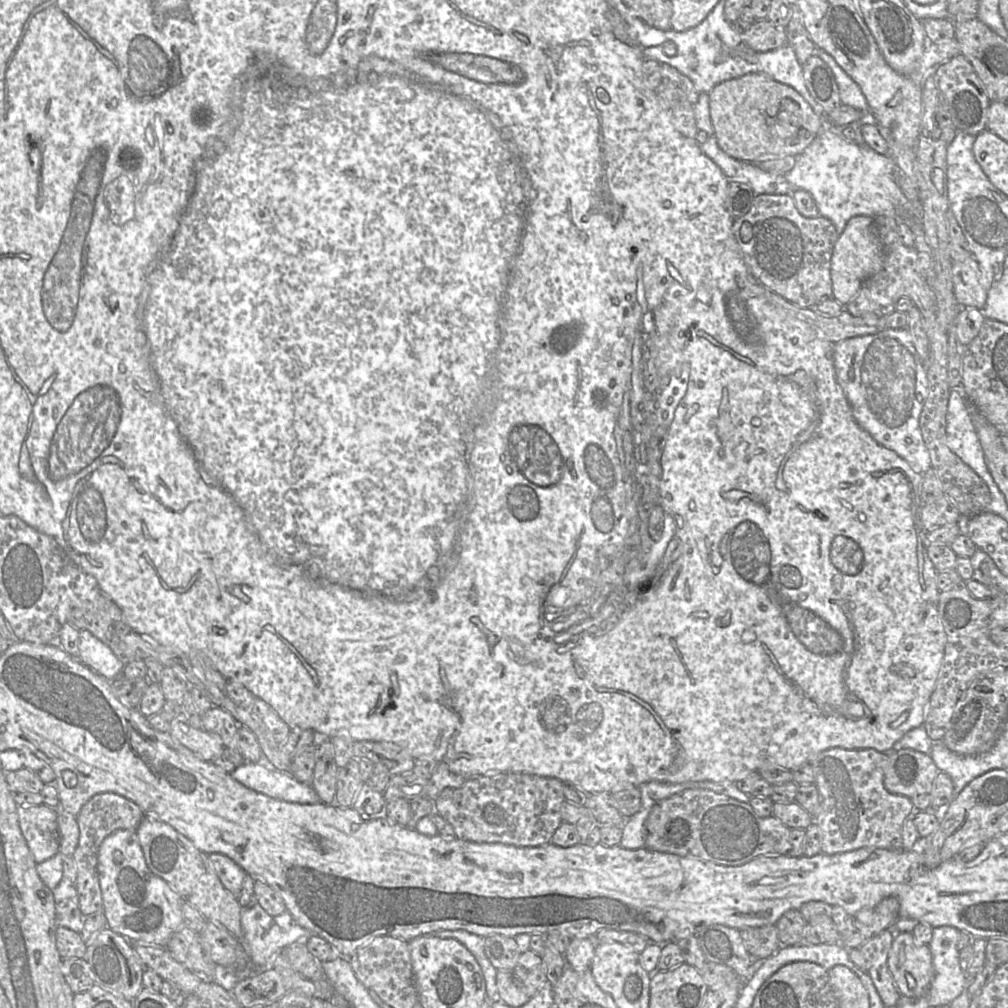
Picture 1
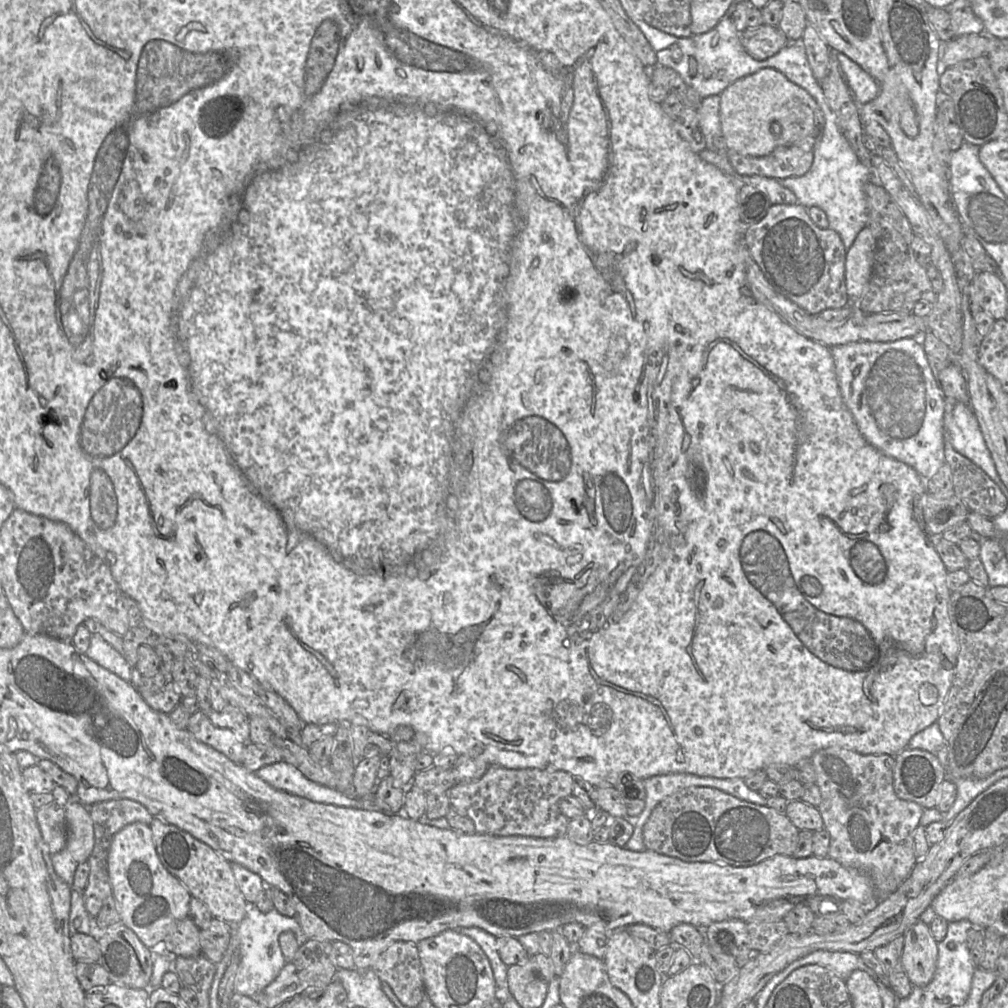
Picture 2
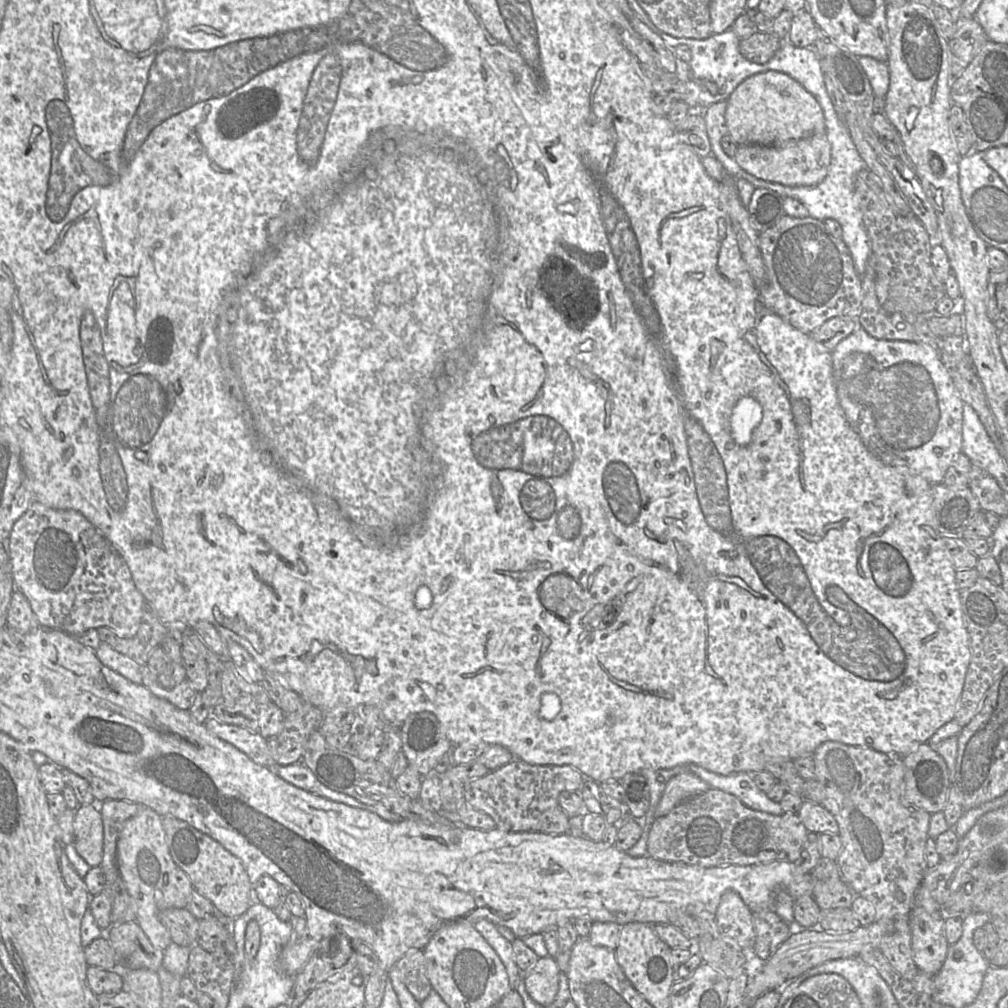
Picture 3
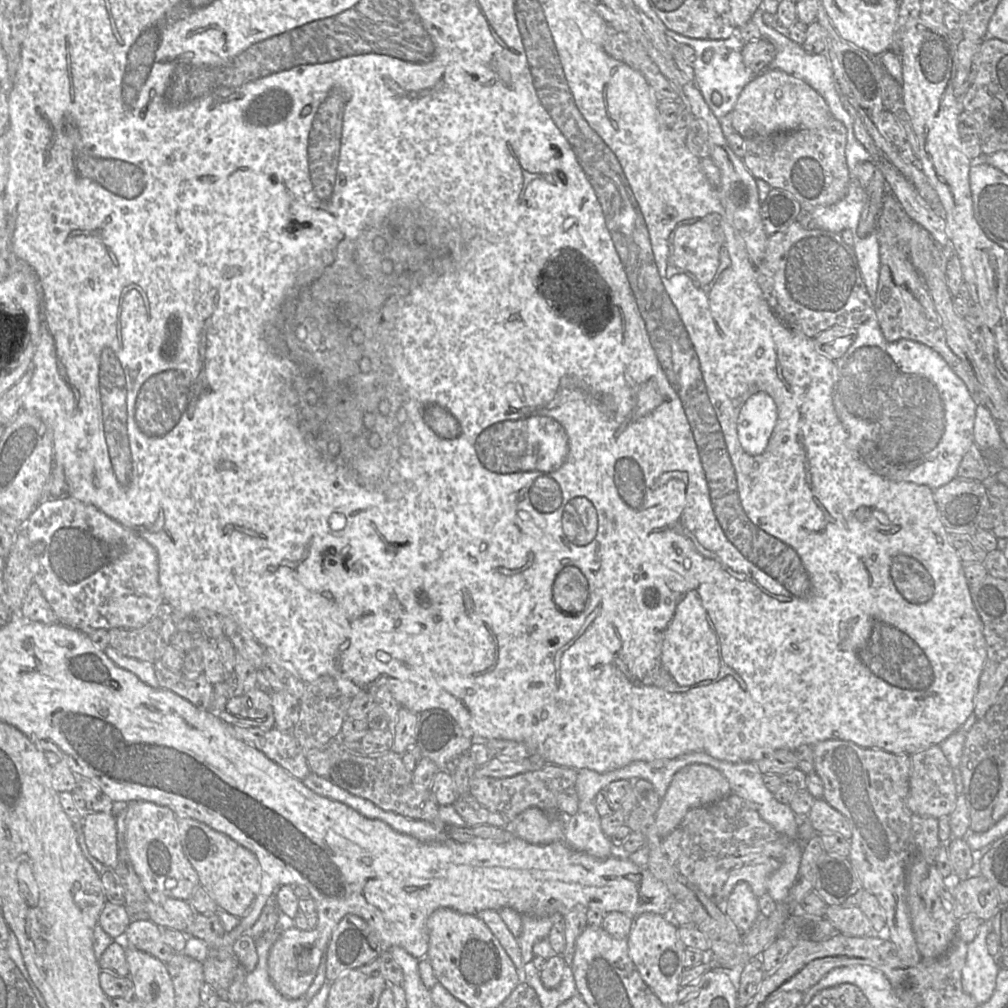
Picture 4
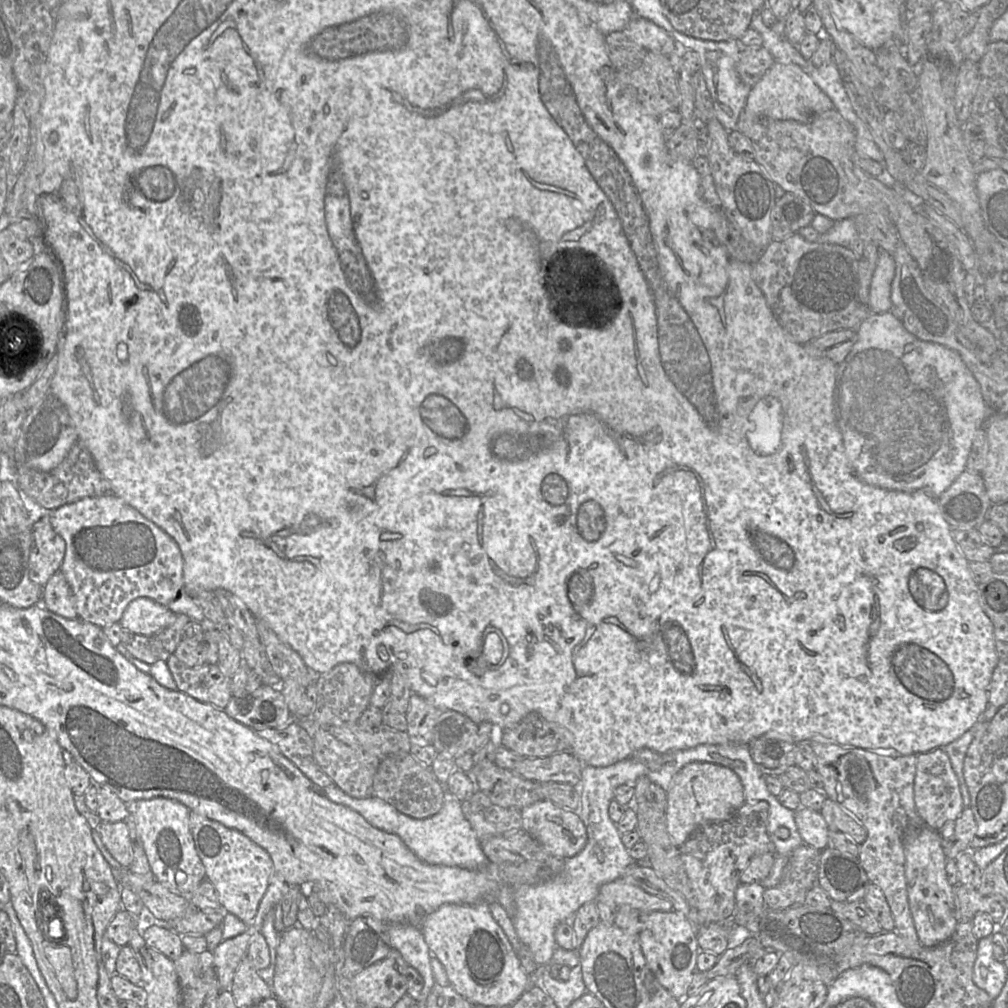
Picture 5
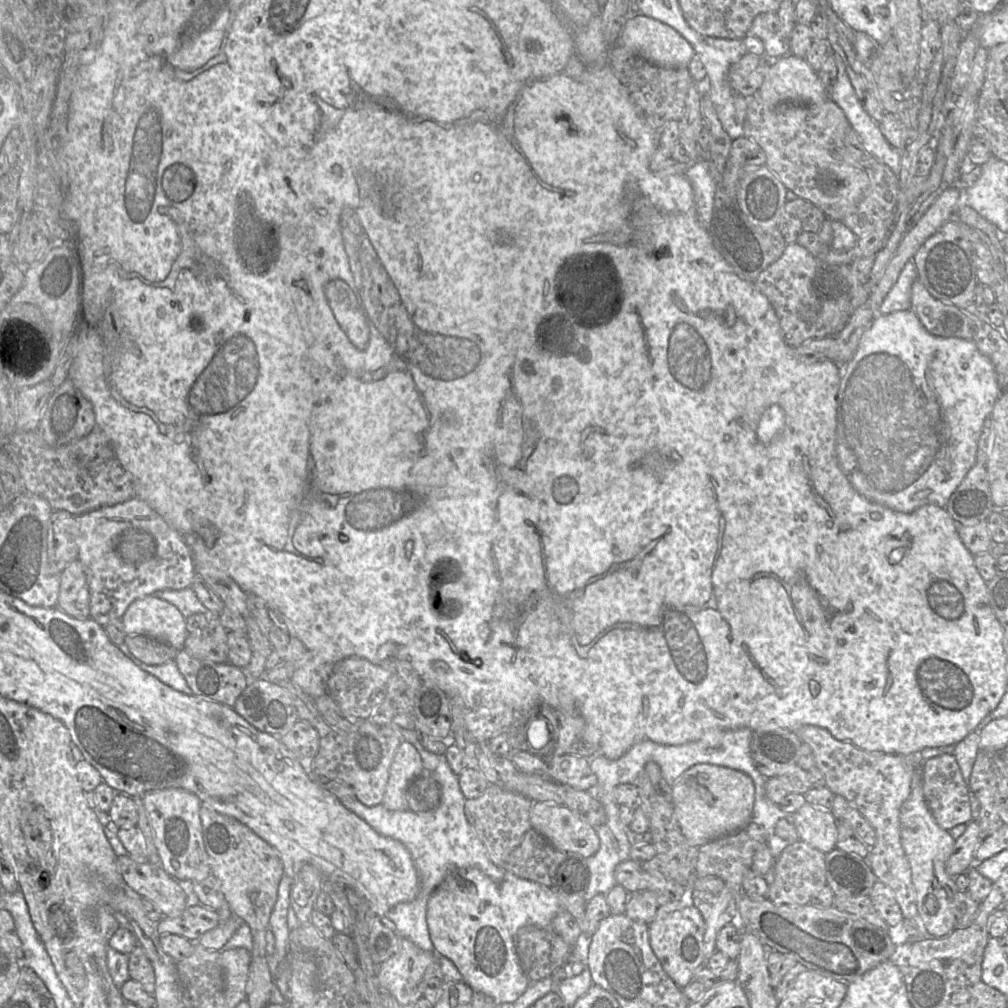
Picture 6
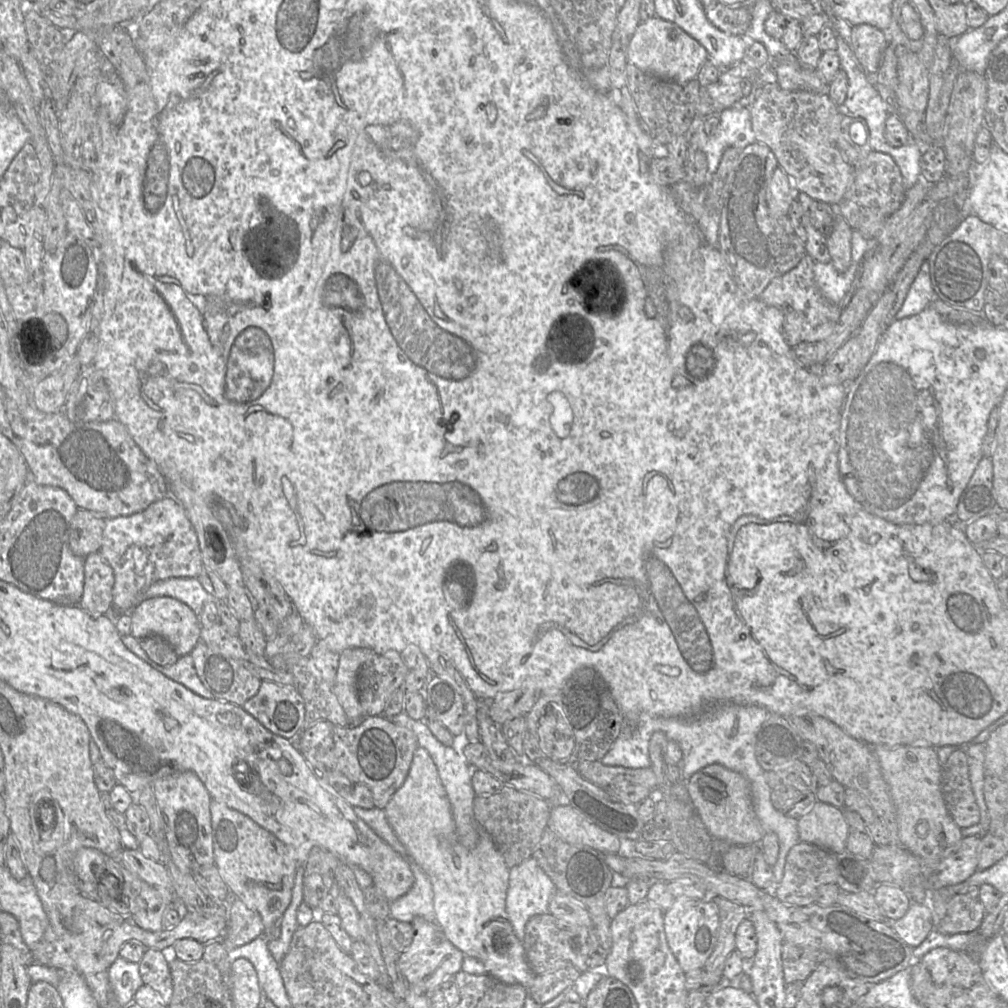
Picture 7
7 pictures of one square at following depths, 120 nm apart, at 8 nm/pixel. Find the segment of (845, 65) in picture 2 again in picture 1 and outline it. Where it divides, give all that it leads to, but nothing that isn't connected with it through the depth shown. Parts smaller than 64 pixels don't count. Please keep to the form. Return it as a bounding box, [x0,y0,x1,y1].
[816,46,868,113]

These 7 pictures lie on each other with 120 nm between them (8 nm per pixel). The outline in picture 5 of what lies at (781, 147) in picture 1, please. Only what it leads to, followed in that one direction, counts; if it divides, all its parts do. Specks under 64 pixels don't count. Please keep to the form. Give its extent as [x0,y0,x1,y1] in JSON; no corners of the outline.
[744,61,834,122]

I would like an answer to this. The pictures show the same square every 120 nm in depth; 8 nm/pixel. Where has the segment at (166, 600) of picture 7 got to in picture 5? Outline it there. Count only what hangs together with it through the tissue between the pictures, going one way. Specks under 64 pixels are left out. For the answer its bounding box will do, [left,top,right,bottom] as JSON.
[119,598,175,635]

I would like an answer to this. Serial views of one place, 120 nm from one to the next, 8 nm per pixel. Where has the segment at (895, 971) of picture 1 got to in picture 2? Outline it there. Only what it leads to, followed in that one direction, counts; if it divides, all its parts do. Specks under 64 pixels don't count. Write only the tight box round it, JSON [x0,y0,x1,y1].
[902,920,938,987]

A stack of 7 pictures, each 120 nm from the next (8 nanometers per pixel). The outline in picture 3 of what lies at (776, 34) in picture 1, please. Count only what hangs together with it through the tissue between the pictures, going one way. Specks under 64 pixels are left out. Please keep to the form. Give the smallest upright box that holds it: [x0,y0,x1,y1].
[739,32,783,64]

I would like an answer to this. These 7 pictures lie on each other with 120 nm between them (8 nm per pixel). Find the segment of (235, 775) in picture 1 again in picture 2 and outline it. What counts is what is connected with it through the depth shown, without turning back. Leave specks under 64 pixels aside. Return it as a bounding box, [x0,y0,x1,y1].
[255,761,377,810]

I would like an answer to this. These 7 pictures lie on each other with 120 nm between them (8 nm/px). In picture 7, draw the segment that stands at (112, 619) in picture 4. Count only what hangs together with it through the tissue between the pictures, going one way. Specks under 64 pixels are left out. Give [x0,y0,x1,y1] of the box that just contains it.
[98,497,203,615]

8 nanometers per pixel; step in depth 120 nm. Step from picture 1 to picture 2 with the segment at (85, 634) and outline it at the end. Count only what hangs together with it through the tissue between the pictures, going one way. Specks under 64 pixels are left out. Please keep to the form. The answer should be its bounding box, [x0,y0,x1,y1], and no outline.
[85,635,132,682]

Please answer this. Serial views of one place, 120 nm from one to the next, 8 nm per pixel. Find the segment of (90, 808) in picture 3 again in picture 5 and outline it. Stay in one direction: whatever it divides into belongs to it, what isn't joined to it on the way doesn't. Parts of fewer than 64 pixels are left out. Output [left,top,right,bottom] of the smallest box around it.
[98,822,133,867]

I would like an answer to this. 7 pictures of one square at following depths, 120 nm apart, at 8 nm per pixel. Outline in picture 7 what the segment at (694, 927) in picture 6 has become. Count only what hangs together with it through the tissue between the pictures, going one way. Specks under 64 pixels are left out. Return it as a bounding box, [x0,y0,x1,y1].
[664,896,719,974]

